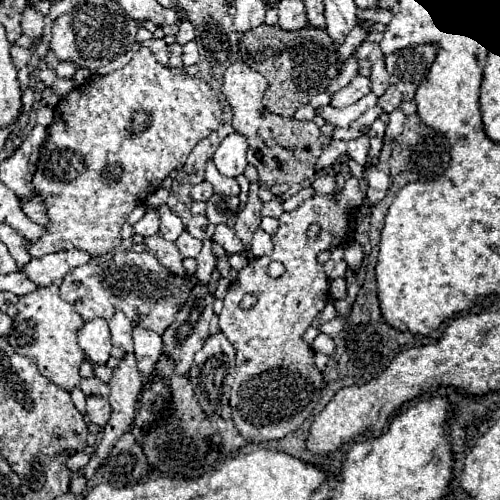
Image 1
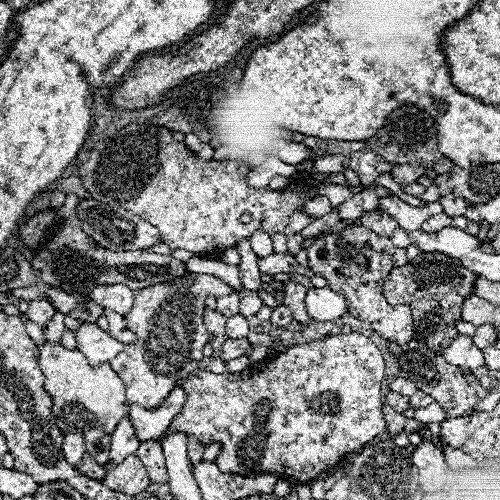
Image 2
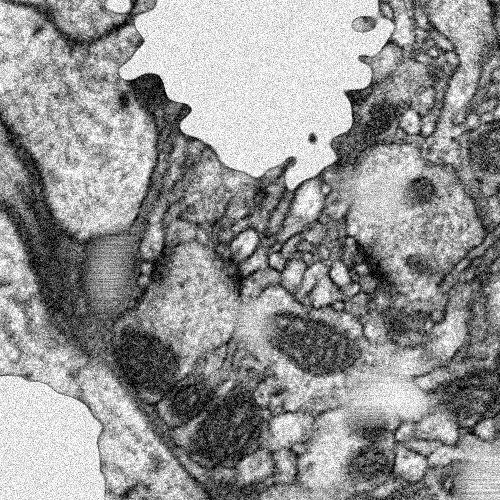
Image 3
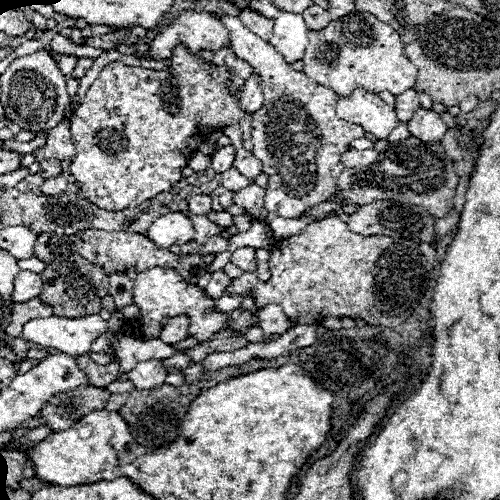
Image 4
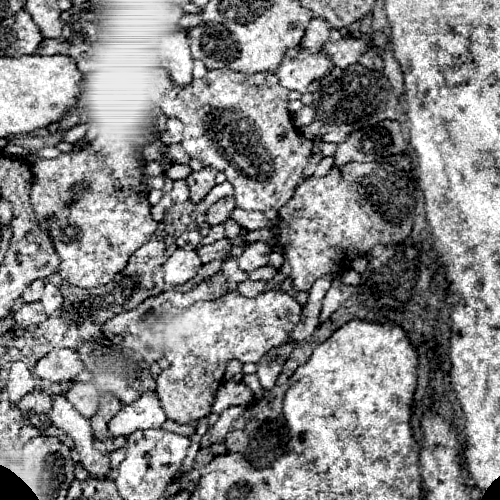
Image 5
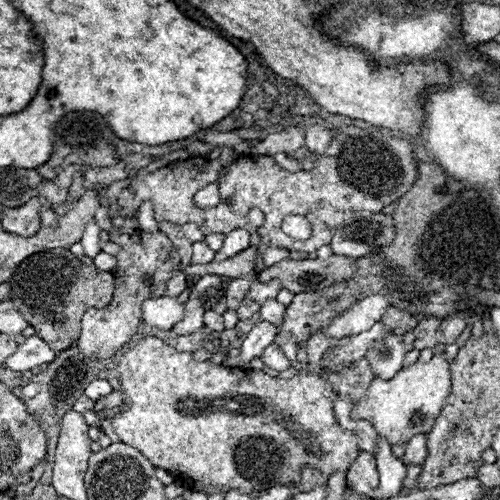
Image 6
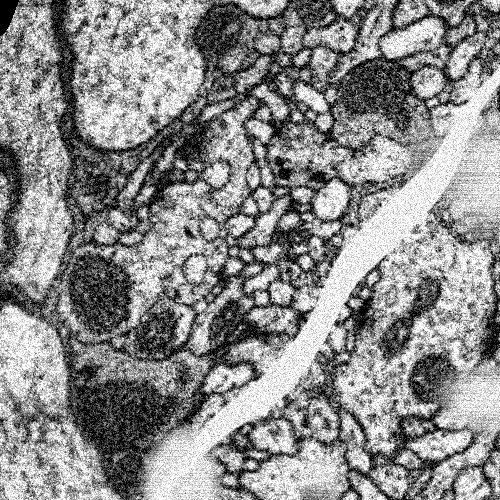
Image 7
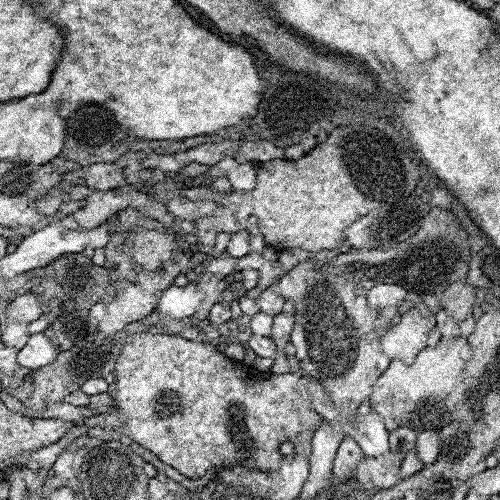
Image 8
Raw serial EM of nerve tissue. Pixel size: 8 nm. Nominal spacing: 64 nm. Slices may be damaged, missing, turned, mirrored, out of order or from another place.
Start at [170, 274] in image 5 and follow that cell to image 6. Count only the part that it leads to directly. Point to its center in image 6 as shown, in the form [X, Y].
[159, 313]

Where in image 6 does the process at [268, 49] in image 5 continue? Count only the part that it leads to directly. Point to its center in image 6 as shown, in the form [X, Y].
[409, 404]

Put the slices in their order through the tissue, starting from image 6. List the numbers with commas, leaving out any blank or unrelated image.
6, 7, 1, 2, 8, 4, 3, 5

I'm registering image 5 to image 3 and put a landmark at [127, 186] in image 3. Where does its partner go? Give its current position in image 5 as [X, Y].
[334, 360]

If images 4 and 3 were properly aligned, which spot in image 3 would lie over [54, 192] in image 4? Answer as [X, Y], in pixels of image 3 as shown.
[406, 117]

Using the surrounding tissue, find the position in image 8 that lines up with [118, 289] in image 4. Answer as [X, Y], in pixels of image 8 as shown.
[112, 266]

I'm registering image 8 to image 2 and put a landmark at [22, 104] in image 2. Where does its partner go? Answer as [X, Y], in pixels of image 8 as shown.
[477, 104]

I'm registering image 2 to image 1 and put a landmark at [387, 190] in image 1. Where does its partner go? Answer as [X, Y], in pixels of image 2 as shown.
[364, 151]

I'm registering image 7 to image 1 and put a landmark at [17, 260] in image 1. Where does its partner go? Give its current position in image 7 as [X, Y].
[377, 465]

